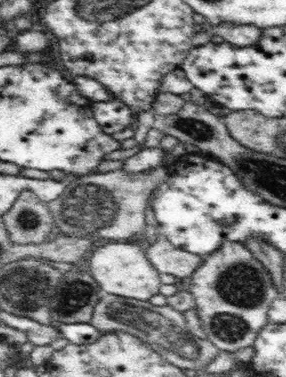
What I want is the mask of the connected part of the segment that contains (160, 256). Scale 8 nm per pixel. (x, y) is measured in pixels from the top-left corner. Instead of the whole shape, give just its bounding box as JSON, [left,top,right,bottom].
[145,233,203,278]

